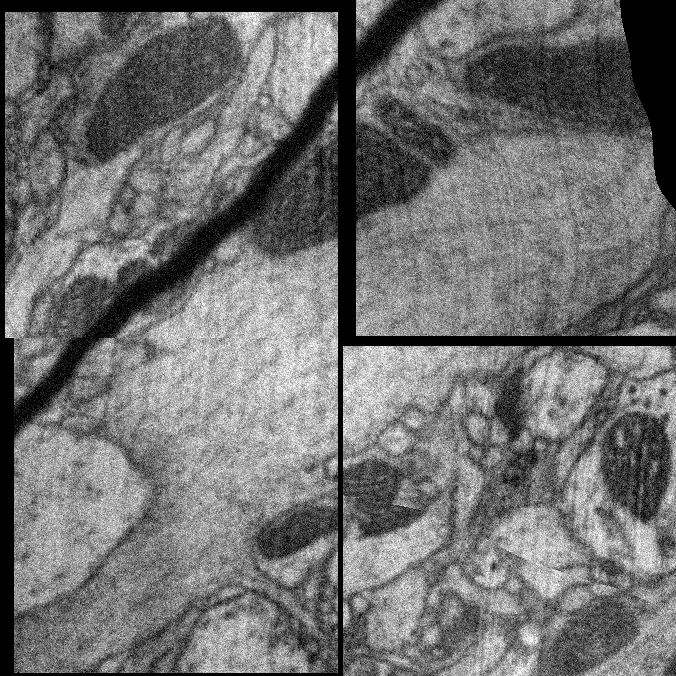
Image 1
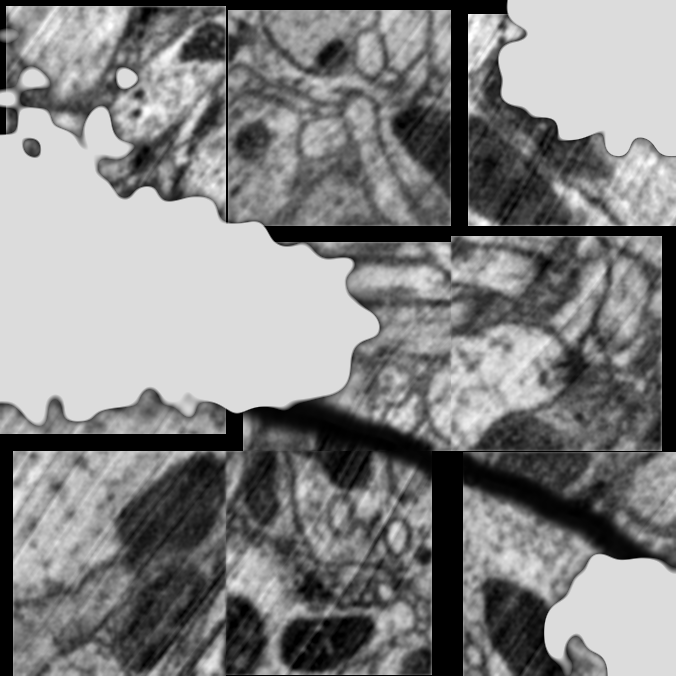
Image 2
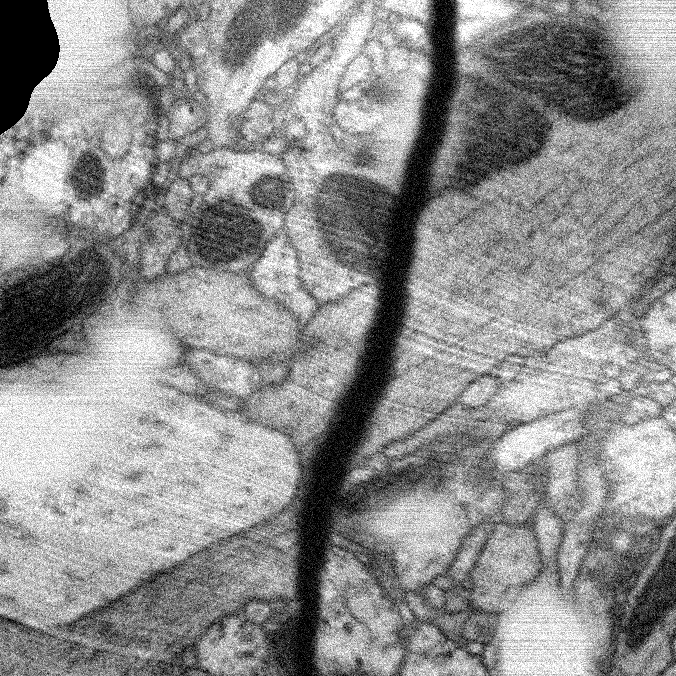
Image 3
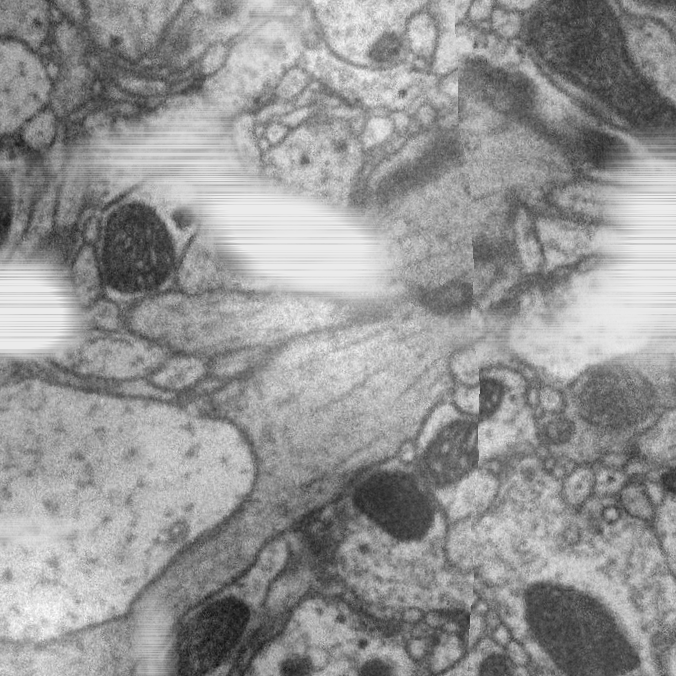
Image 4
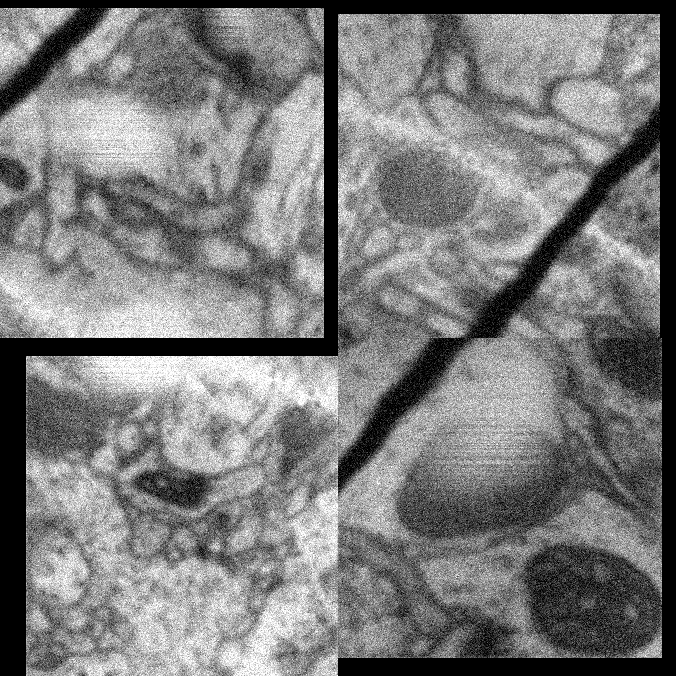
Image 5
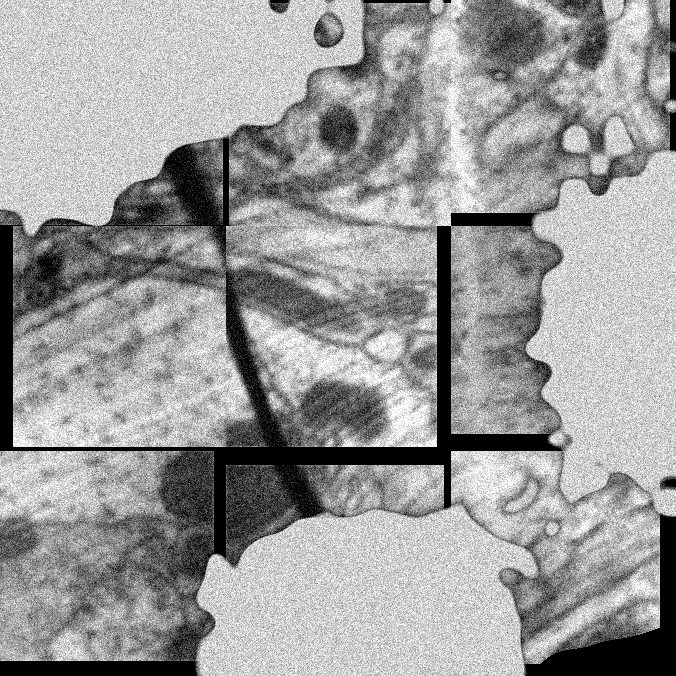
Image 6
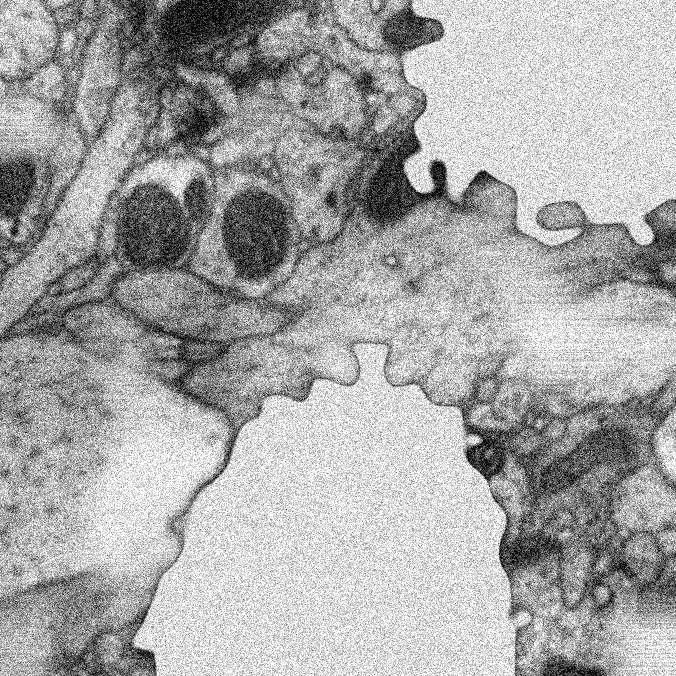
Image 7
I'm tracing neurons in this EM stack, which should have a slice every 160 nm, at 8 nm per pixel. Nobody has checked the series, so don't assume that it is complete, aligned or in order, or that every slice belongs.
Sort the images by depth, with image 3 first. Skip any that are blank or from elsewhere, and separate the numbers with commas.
3, 1, 7, 4, 2, 6, 5

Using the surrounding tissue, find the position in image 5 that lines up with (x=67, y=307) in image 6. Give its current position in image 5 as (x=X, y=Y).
(x=366, y=339)

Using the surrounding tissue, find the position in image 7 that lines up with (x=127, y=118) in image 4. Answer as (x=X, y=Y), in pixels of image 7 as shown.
(x=139, y=85)

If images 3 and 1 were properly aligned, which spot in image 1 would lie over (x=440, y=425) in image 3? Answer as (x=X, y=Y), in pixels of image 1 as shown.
(x=360, y=465)

